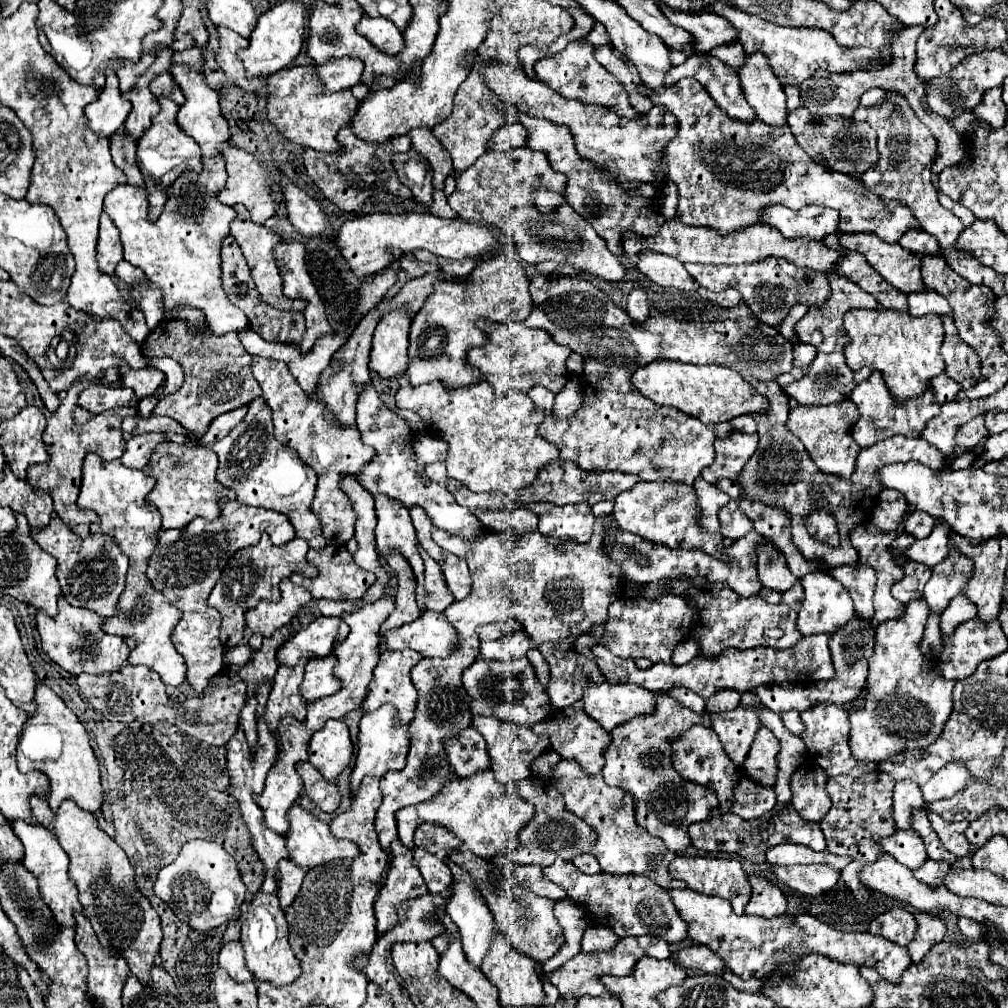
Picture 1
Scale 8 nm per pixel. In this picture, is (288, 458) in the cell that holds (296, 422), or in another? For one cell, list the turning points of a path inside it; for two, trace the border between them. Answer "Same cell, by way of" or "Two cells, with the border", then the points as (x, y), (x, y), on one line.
Two cells, with the border (271, 411), (274, 426), (273, 432), (276, 439), (282, 445), (295, 449), (302, 458), (302, 461), (314, 470)

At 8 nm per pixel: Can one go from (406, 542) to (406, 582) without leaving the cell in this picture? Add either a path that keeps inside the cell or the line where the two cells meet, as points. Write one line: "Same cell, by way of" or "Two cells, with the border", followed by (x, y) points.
Two cells, with the border (384, 555), (387, 555), (393, 548), (396, 548), (406, 557), (414, 570), (417, 581), (416, 601), (422, 611)

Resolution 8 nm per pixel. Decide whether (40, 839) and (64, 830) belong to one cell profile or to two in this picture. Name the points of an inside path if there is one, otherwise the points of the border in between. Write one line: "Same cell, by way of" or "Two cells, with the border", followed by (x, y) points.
Two cells, with the border (35, 822), (45, 827), (50, 833), (53, 833), (55, 838), (58, 839), (60, 847), (68, 854), (69, 876), (77, 885), (79, 900), (84, 908)

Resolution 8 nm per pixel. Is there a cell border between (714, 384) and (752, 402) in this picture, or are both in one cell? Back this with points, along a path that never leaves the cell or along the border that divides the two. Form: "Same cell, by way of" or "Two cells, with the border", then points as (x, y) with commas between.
Same cell, by way of (744, 408)

